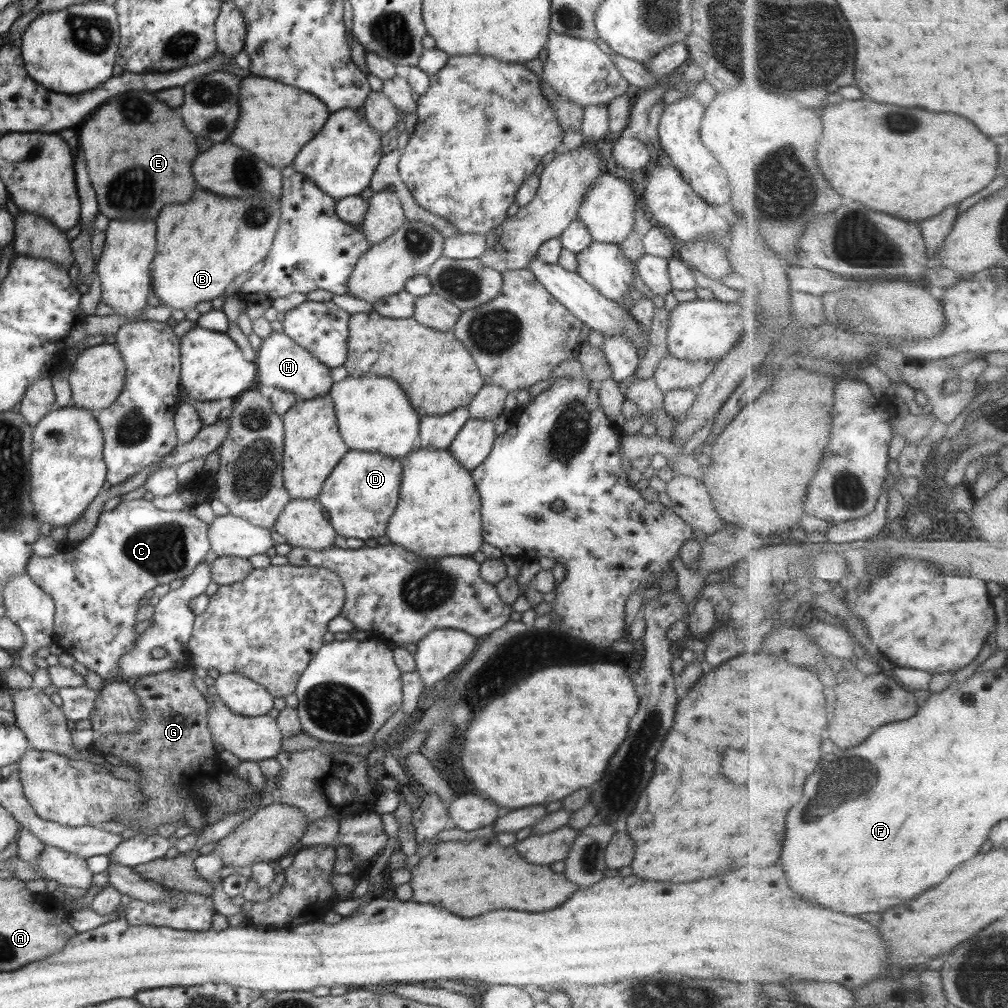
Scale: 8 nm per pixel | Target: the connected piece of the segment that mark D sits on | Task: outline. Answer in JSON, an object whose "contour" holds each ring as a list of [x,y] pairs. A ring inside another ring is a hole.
{"contour":[[[350,449],[332,469],[315,499],[328,510],[336,534],[360,540],[377,539],[386,534],[388,521],[396,510],[401,478],[401,459]]]}

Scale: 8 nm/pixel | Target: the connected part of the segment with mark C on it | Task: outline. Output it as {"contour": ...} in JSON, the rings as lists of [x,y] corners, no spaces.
{"contour":[[[133,499],[128,501],[122,501],[114,509],[103,512],[96,522],[96,526],[92,531],[92,534],[78,543],[78,546],[69,544],[64,547],[63,550],[56,551],[53,555],[48,557],[41,557],[32,555],[32,558],[26,564],[25,572],[27,576],[33,580],[33,582],[41,589],[44,593],[47,593],[53,598],[55,603],[55,620],[54,620],[54,641],[53,643],[58,645],[65,654],[72,655],[76,661],[81,662],[88,668],[93,670],[100,676],[104,682],[110,682],[114,680],[123,680],[118,672],[118,661],[124,655],[127,654],[135,646],[134,634],[136,633],[135,627],[138,623],[136,620],[136,613],[142,602],[145,600],[145,594],[150,590],[153,590],[160,585],[168,585],[173,580],[186,579],[190,577],[190,574],[194,572],[194,568],[197,567],[200,562],[205,562],[206,554],[210,552],[211,544],[208,540],[208,529],[209,524],[200,520],[191,514],[190,511],[184,510],[173,510],[165,511],[160,510],[154,506],[153,501],[146,499]]]}

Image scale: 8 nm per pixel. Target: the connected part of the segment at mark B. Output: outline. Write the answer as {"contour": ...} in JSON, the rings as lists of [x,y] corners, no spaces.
{"contour":[[[198,188],[186,204],[164,206],[154,219],[158,250],[152,259],[152,290],[161,304],[187,311],[200,302],[210,302],[225,294],[232,279],[245,275],[257,262],[265,260],[280,224],[280,197],[271,193],[244,198],[222,198],[208,190]]]}

